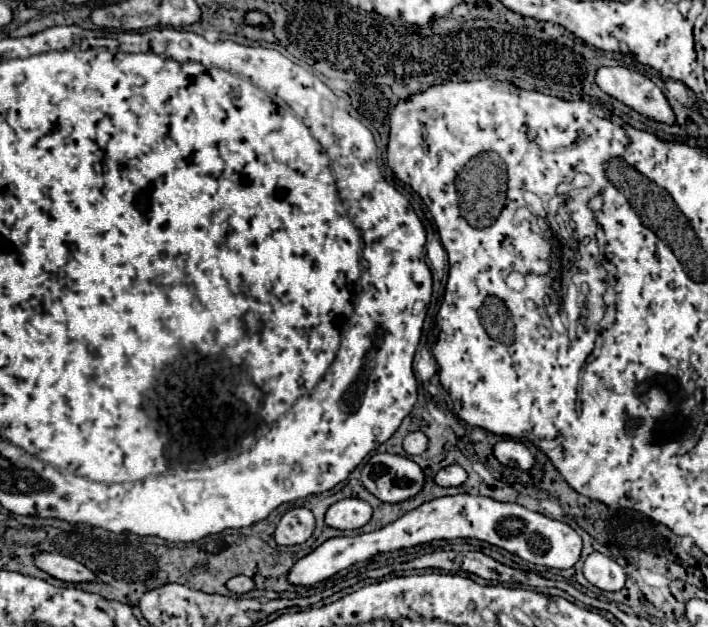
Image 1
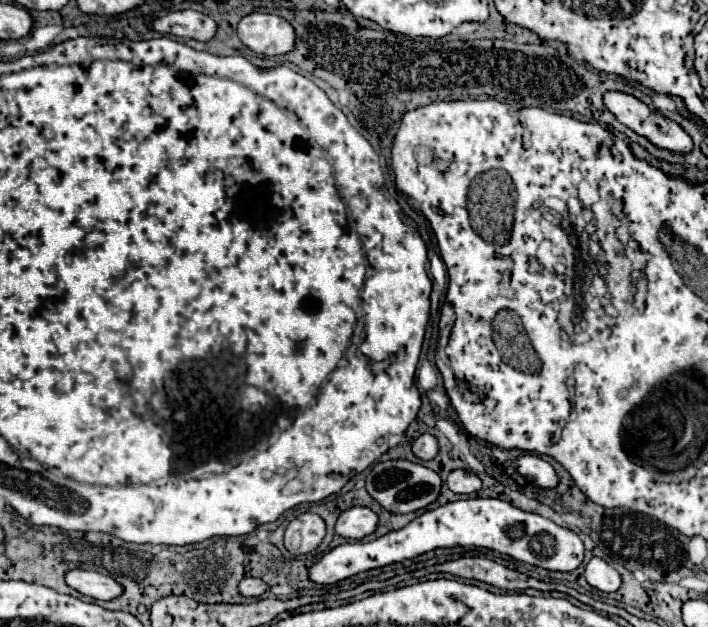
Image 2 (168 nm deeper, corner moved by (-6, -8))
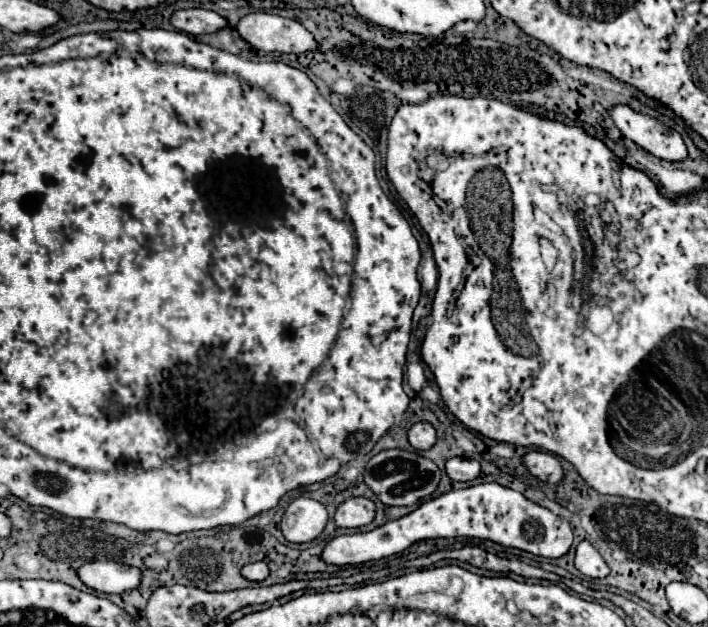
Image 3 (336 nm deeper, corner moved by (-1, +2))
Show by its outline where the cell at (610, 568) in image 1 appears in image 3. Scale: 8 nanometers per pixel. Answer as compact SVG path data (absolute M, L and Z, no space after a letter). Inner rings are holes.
M582 540L578 544L574 564L584 576L590 576L590 578L606 578L610 574L608 564L604 562L600 552L588 540Z

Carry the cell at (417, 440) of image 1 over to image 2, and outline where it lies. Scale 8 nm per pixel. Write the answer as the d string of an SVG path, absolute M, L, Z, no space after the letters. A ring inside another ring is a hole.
M423 434L413 442L413 454L421 460L431 460L437 456L437 452L439 452L439 444L433 434Z

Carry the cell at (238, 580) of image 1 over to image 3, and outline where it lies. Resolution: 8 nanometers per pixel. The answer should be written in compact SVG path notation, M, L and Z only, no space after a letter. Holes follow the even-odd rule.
M252 562L242 568L242 576L252 582L262 582L268 578L268 574L270 574L270 570L268 570L266 562Z

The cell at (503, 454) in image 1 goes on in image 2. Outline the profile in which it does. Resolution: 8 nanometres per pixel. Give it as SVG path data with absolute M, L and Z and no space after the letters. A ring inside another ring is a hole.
M525 454L517 462L519 462L517 472L521 476L525 476L527 480L535 482L541 488L555 488L557 486L557 482L559 482L557 472L553 470L553 466L547 460L543 460L535 454Z

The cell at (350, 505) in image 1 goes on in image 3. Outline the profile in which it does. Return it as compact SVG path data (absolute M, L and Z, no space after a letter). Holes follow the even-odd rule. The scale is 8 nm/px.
M348 498L336 508L334 520L340 528L360 528L374 520L374 502L368 498Z

